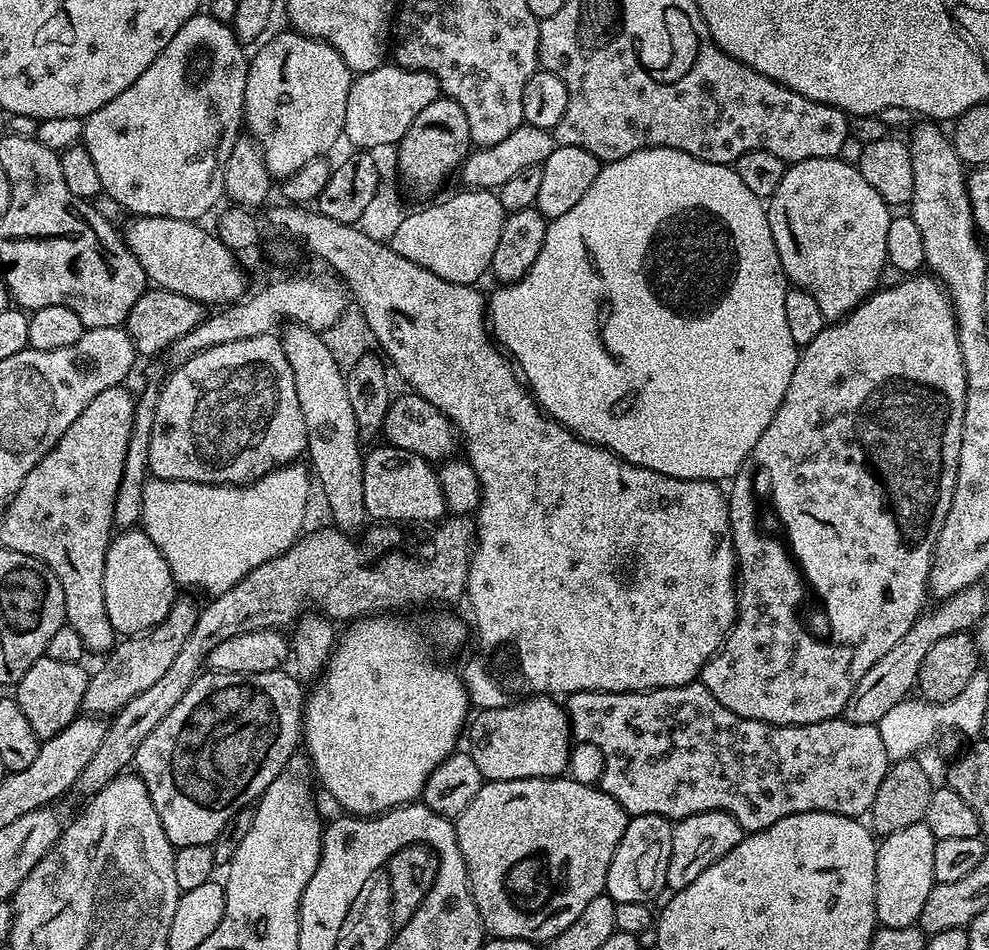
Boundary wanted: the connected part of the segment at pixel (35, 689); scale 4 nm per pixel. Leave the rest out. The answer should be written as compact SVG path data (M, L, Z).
M42 658L34 662L34 666L30 666L19 684L15 685L14 699L18 706L22 706L22 714L26 714L30 726L34 726L36 736L47 738L58 734L71 720L76 719L81 711L80 703L86 694L89 678L89 673L82 669L80 664Z

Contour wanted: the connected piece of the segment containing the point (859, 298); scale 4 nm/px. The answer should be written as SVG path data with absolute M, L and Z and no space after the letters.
M839 158L789 163L766 207L784 275L818 302L825 321L843 320L877 291L882 270L889 264L886 233L894 212L862 178L857 165Z

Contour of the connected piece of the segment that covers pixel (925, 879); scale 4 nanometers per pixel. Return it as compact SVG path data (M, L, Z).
M927 824L906 826L906 830L898 830L895 834L883 837L876 849L876 922L882 928L911 928L922 914L922 906L926 906L926 898L934 887L934 846L936 835L928 829Z

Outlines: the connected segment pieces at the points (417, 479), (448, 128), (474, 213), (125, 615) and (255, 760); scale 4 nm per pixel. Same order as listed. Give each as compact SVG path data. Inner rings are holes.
M383 447L363 457L365 513L373 521L399 522L404 526L432 526L445 519L446 505L437 469L410 450Z
M439 95L426 110L418 113L418 118L410 122L406 134L400 139L396 152L396 164L400 167L400 176L404 179L404 184L416 196L428 196L431 192L436 192L452 176L452 171L459 169L468 158L468 153L473 151L474 145L470 138L470 122L466 122L466 113L458 102L454 102L449 96Z
M468 188L466 192L460 192L448 199L428 206L422 210L407 213L389 244L396 253L412 262L417 262L426 270L445 278L448 282L455 284L475 285L483 274L491 269L495 247L498 246L499 235L504 225L506 215L501 204L499 195L491 189Z
M133 526L113 535L106 554L104 597L110 626L124 638L157 628L166 614L170 614L172 603L178 598L170 566L166 566L166 558L162 558L158 546L154 546L139 527Z
M205 671L182 694L182 702L150 730L146 742L138 746L135 775L148 787L154 810L162 818L162 830L175 849L182 846L212 845L222 826L243 808L255 805L260 796L278 778L291 756L297 755L302 740L305 689L291 671L262 674L226 674Z

